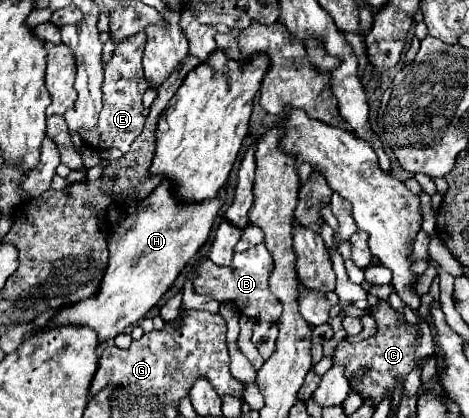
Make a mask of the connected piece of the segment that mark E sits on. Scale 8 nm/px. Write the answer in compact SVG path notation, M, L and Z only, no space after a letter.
M137 33L131 39L121 41L115 47L113 57L105 65L105 81L101 87L103 89L103 109L99 113L99 123L91 131L81 131L83 141L97 151L117 147L123 153L127 153L133 139L143 131L145 117L143 117L141 99L149 87L149 83L143 77L143 67L141 67L143 47L145 47L145 33Z

